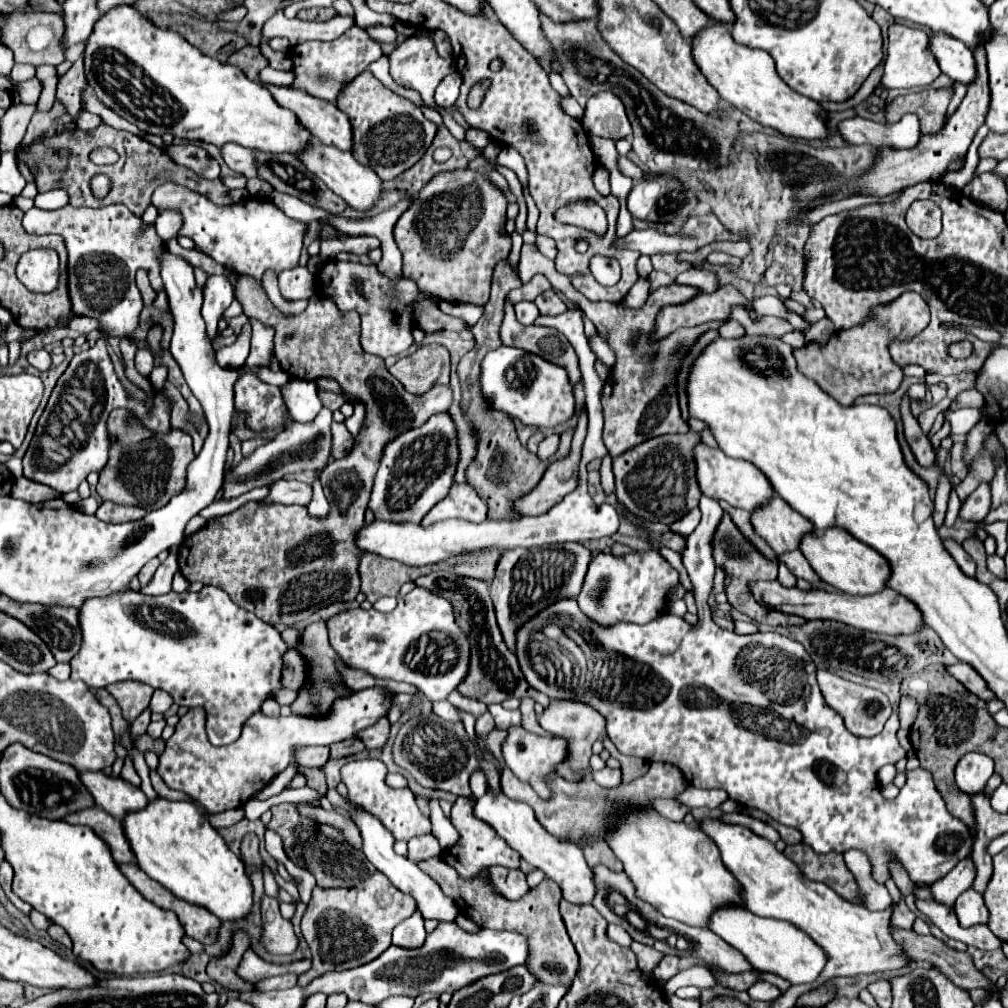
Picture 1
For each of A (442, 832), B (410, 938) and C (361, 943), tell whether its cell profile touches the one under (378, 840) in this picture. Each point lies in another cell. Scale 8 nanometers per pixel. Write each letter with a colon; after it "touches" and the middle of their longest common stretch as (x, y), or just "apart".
A: apart
B: touches (421, 913)
C: touches (398, 888)

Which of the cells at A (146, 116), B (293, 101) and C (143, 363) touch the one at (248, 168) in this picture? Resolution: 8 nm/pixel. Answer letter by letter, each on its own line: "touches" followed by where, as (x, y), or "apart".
A: touches (238, 143)
B: apart
C: apart

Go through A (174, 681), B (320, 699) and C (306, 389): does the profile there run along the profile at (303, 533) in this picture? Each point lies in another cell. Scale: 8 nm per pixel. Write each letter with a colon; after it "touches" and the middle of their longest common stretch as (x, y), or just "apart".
A: touches (240, 606)
B: touches (298, 638)
C: touches (302, 379)

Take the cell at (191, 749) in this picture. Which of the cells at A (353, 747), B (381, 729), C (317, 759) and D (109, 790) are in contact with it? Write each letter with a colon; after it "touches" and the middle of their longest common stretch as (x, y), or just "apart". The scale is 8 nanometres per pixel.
A: touches (342, 740)
B: touches (369, 725)
C: touches (307, 744)
D: apart

